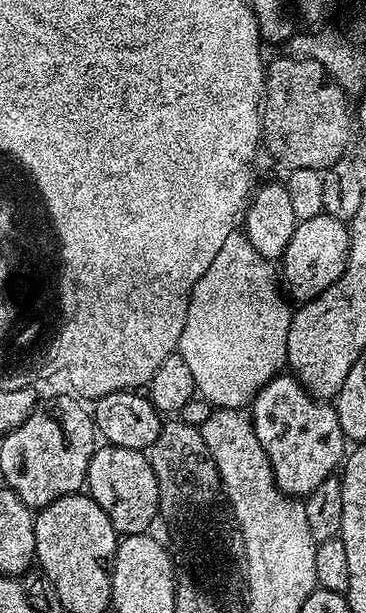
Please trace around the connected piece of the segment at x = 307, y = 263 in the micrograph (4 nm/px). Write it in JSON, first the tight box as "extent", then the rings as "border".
{"extent":[278,213,348,304],"border":[[[326,213],[297,222],[294,236],[290,236],[290,244],[286,244],[284,257],[278,266],[283,289],[293,299],[296,297],[297,303],[303,304],[317,298],[326,292],[326,288],[330,288],[330,284],[334,284],[334,280],[338,280],[338,276],[342,276],[348,259],[348,231],[345,223],[334,220],[334,216]]]}

